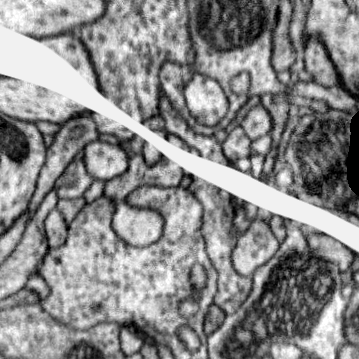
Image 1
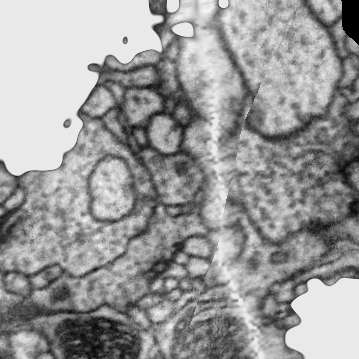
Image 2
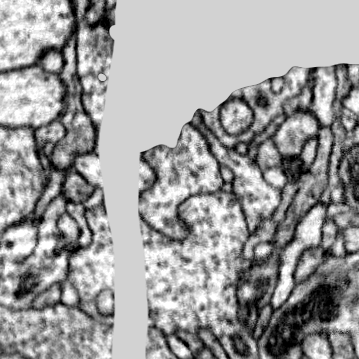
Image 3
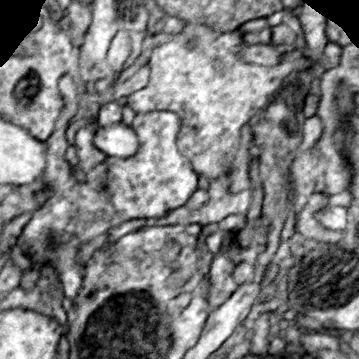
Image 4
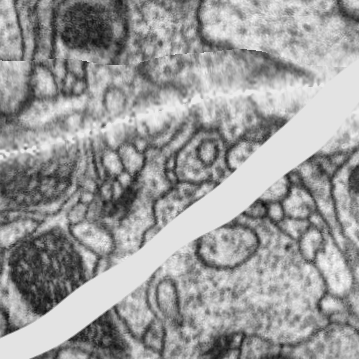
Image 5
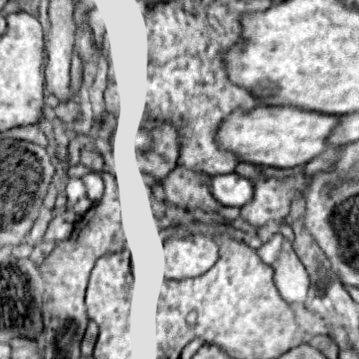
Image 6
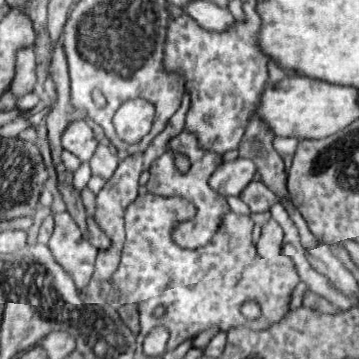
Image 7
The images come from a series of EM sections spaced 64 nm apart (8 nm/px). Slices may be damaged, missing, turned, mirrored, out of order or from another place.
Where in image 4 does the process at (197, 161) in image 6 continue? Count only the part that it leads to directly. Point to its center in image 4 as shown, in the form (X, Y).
(75, 212)

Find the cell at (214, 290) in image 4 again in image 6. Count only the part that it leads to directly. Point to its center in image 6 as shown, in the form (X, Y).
(91, 160)

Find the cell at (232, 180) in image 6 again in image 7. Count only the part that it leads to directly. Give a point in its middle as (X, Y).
(232, 177)

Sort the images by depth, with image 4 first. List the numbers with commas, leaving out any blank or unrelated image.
4, 3, 7, 1, 5, 2, 6

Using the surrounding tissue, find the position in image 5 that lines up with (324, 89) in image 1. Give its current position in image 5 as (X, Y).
(33, 105)

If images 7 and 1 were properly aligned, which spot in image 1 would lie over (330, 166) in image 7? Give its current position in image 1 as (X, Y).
(1, 144)

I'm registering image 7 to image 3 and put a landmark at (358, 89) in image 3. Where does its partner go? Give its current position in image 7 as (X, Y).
(17, 90)

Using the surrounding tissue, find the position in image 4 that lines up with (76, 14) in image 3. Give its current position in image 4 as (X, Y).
(4, 253)

